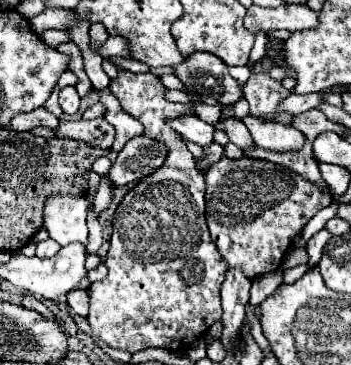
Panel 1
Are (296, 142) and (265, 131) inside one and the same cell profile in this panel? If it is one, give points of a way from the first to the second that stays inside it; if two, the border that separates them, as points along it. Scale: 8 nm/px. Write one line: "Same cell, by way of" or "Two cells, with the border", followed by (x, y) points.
Same cell, by way of (281, 142)

